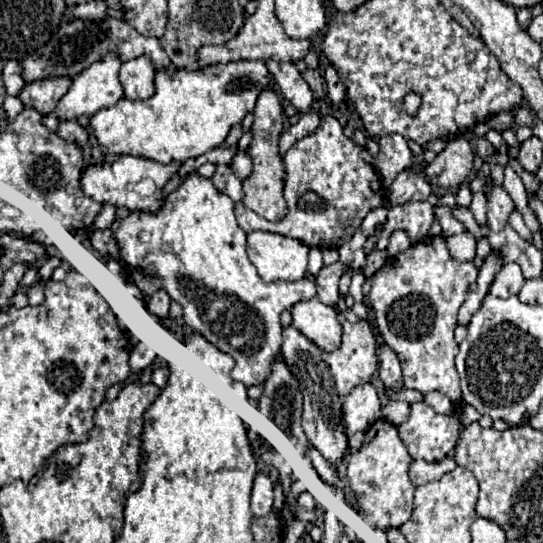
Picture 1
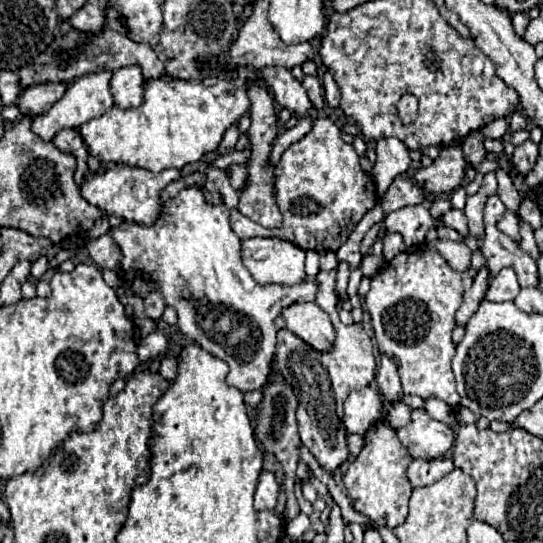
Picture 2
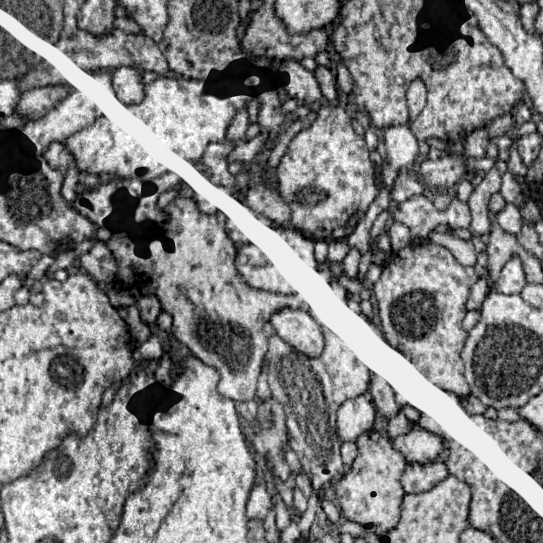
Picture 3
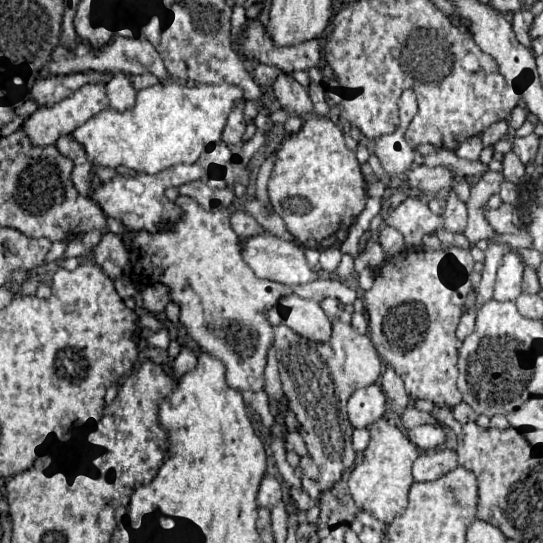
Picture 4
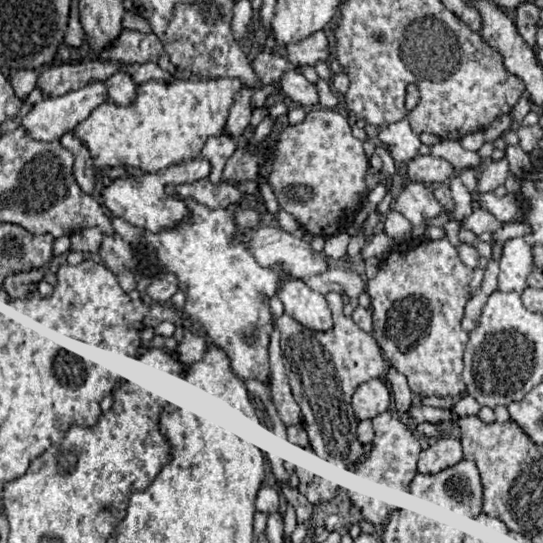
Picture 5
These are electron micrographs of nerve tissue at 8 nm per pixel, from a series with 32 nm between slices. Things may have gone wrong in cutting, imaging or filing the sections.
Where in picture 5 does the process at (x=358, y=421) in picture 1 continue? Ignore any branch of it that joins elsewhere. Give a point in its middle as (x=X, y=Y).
(x=371, y=399)

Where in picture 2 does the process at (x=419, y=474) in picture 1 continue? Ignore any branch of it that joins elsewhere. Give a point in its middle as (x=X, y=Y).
(x=422, y=472)

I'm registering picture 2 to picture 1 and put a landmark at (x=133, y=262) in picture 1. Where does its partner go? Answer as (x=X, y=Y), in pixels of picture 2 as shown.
(x=127, y=269)

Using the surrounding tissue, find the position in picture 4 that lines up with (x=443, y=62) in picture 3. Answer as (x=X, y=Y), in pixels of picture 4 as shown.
(x=434, y=72)

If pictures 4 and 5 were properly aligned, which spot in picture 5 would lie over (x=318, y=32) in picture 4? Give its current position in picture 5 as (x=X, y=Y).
(x=322, y=24)

